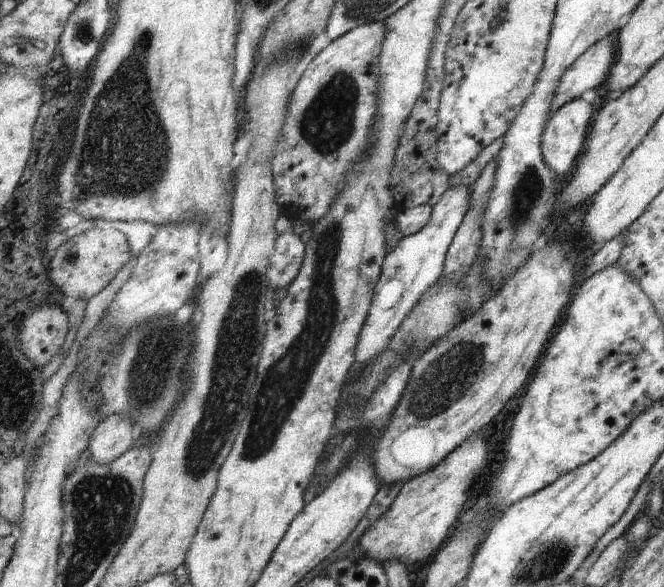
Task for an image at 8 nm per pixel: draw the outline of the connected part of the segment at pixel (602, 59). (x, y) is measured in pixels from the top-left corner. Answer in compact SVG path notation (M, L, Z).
M611 34L597 40L595 44L585 54L577 58L577 62L565 72L565 76L559 82L559 88L553 98L553 108L549 118L563 108L565 104L572 100L577 100L585 94L585 90L597 89L608 78L609 68L613 61L613 48L615 46L611 40Z

